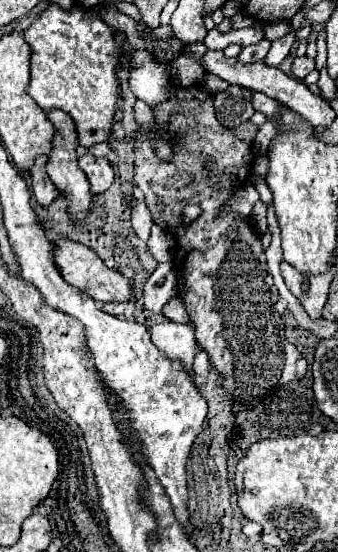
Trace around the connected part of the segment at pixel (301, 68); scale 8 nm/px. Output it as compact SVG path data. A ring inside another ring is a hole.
M294 58L294 64L292 64L292 72L298 80L304 80L310 72L314 70L314 58Z

